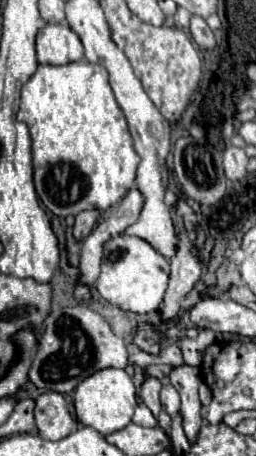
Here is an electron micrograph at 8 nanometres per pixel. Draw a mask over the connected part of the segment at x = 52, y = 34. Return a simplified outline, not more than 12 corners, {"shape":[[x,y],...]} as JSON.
{"shape":[[46,24],[36,36],[40,64],[84,58],[78,34]]}

